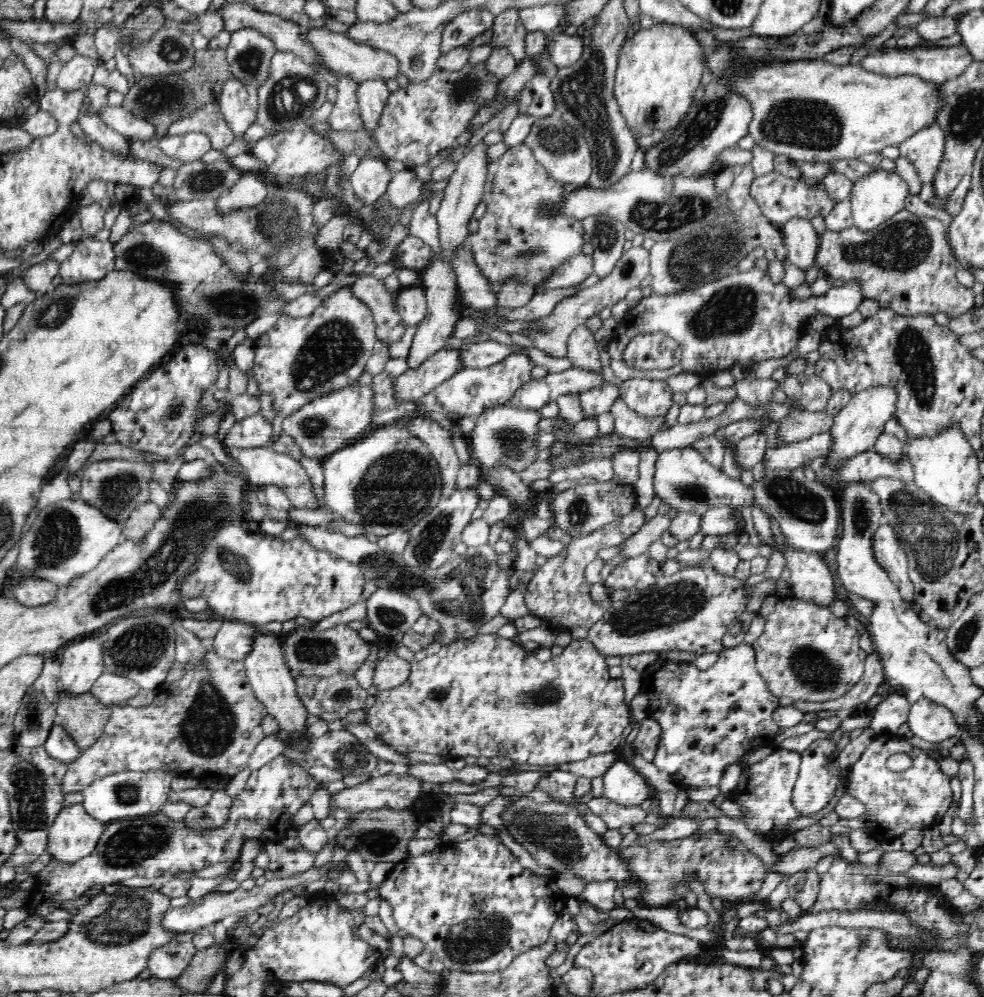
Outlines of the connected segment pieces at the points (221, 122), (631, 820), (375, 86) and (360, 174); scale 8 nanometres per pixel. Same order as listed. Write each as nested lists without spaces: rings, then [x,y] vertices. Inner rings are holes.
[[[209,103],[189,113],[184,119],[177,119],[177,122],[170,126],[167,135],[178,136],[192,132],[208,135],[214,150],[224,150],[235,138],[218,103]]]
[[[604,795],[592,798],[588,803],[590,810],[602,818],[608,829],[620,829],[625,824],[638,826],[645,822],[647,813],[640,806],[622,806]]]
[[[368,80],[358,87],[360,119],[364,123],[366,134],[371,138],[374,138],[373,131],[379,126],[390,94],[384,81]]]
[[[367,154],[361,157],[349,179],[352,190],[361,203],[372,206],[387,194],[392,174],[386,166],[386,161],[375,158],[374,154]]]

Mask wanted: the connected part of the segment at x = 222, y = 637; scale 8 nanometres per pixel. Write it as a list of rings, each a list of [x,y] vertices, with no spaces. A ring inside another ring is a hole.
[[[224,621],[217,635],[210,641],[218,656],[232,661],[242,661],[253,649],[257,628],[239,621]]]

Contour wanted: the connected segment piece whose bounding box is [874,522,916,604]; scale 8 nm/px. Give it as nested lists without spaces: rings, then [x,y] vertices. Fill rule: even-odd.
[[[882,522],[874,534],[874,559],[884,568],[888,577],[896,584],[902,599],[916,604],[914,586],[909,576],[909,561],[903,543],[892,526]]]

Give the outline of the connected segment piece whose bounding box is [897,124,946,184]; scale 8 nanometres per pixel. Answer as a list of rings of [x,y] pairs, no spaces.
[[[932,124],[897,147],[899,156],[914,164],[921,182],[931,184],[946,148],[946,135],[940,126]]]

